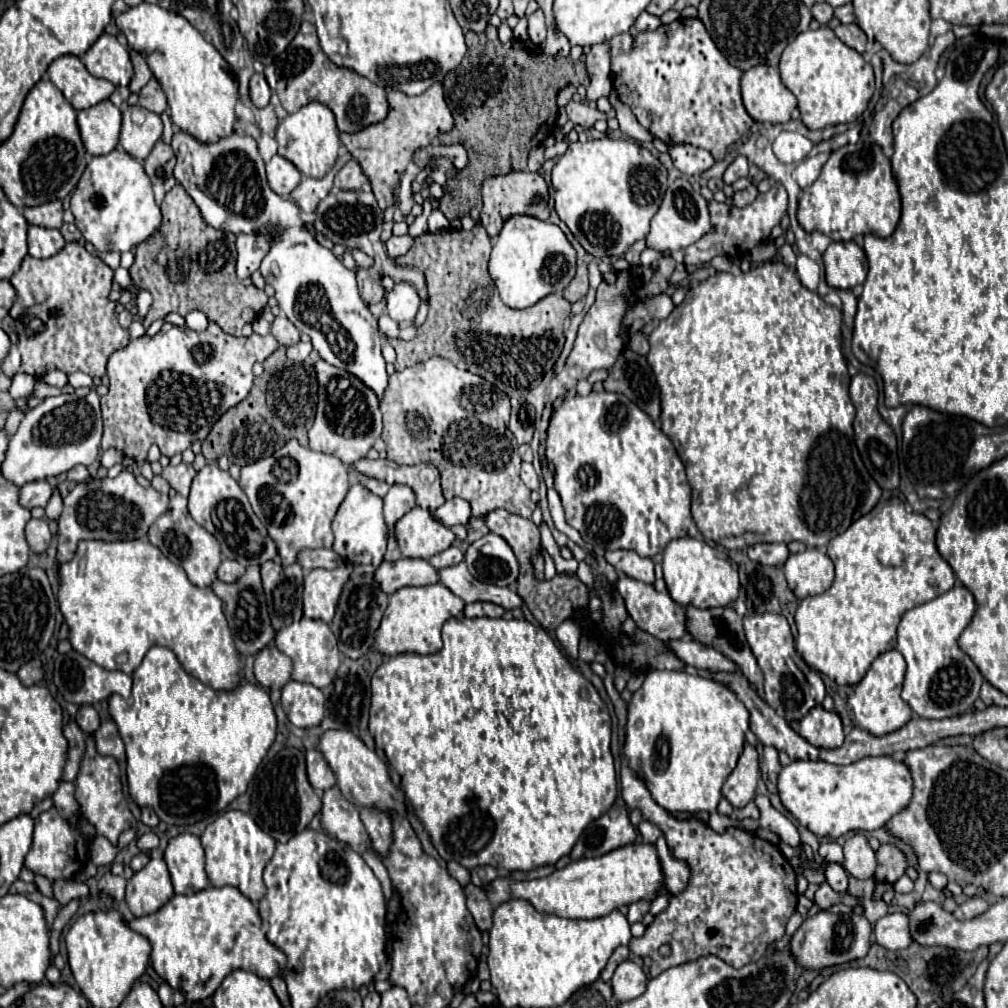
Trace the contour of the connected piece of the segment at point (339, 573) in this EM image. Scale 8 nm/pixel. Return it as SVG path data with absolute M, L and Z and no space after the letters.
M341 564L333 570L317 568L305 576L303 592L303 614L305 618L317 618L331 622L335 616L343 586L349 582L351 564Z

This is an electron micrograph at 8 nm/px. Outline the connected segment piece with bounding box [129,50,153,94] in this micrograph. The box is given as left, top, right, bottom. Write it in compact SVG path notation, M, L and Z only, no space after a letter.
M131 50L131 62L133 62L133 68L135 68L135 76L133 76L131 84L129 84L129 90L133 94L139 94L139 90L151 80L153 74L151 74L145 58L139 52L135 52L135 50Z

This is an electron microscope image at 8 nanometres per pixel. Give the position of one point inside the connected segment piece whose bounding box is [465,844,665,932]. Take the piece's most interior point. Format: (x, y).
(590, 888)

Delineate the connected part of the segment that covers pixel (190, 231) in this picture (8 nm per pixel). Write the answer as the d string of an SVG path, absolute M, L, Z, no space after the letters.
M175 184L165 194L161 214L161 230L137 246L135 264L129 268L137 286L149 290L153 296L153 306L143 322L145 328L169 312L187 316L193 310L201 310L225 334L241 336L241 328L257 318L269 298L255 286L247 286L247 292L237 286L241 282L235 274L235 236L207 226L193 198L181 184Z

